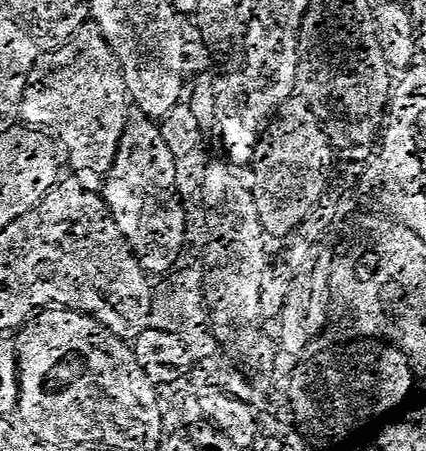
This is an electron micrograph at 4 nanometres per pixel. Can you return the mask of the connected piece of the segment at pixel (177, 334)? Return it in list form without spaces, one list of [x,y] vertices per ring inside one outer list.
[[[193,267],[178,268],[175,272],[153,281],[146,327],[156,330],[156,334],[168,334],[168,338],[172,338],[172,342],[177,342],[180,350],[184,350],[184,354],[188,354],[192,362],[209,360],[215,355],[214,343],[202,313],[200,278]]]

